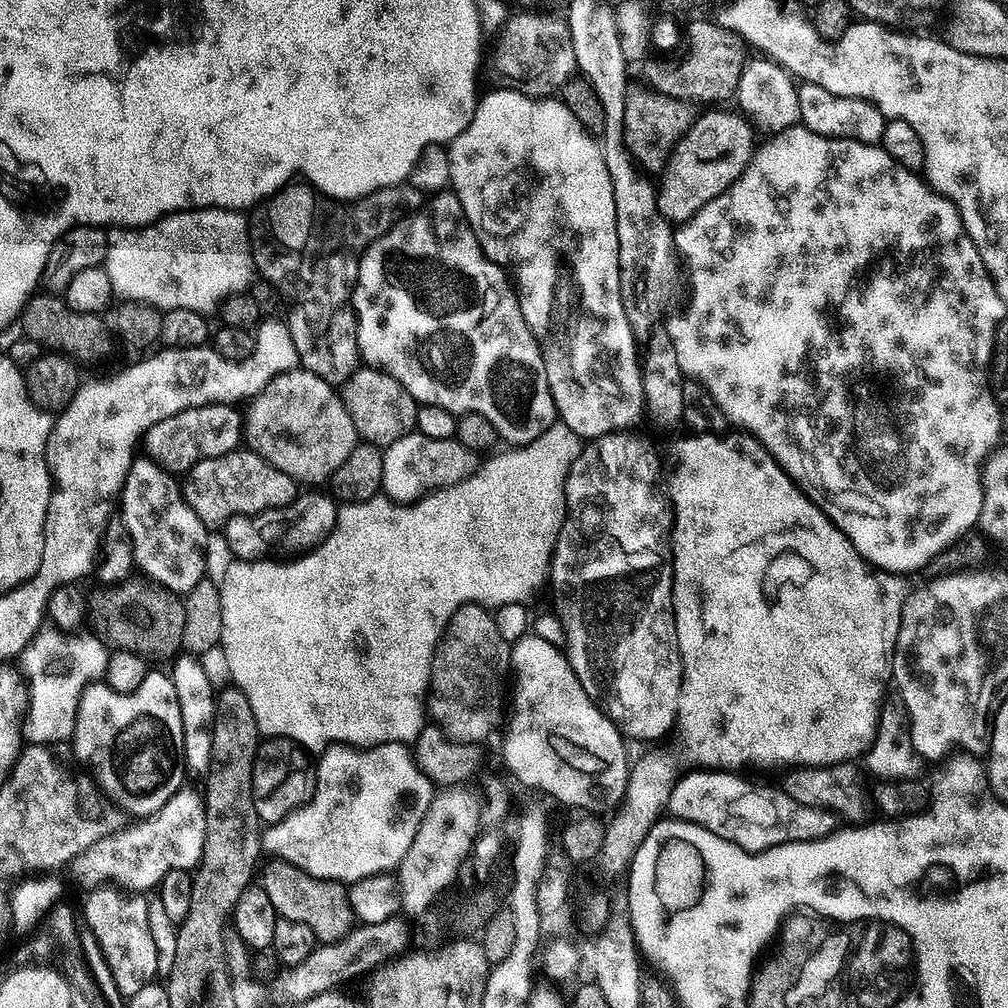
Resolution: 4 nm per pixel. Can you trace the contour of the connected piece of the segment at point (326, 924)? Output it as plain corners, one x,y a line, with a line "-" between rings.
272,862
264,872
262,887
266,894
270,894
270,902
274,902
277,917
294,922
306,922
306,926
314,930
320,944
333,944
335,940
343,939
353,931
357,923
349,889
341,881
323,880
311,876
301,868
295,868
293,864

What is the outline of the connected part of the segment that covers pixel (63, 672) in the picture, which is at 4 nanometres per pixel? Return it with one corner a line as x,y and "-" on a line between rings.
80,634
80,644
64,644
64,648
76,648
76,652
80,652
76,668
60,668
60,664
52,664
56,672
38,670
31,673
30,705
26,722
26,736
31,743
56,746
59,740
71,741
82,694
88,685
103,681
108,671
109,649
99,635
91,635

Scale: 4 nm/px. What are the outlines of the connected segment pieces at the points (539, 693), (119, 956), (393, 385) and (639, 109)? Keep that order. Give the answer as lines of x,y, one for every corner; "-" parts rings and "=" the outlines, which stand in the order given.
525,634
520,640
511,645
512,650
512,672
514,673
514,684
516,680
516,693
510,696
510,715
506,720
506,728
508,724
508,733
504,736
504,764
512,771
512,776
520,784
525,784
528,788
533,788
536,792
545,792
548,796
553,796
560,804
573,804
576,808
584,808
580,810
592,810
596,804
596,796
612,796
622,794
628,785
628,774
630,771
630,761
624,757
625,737
612,719
608,717
604,711
596,704
592,703
591,698
586,694
586,690
582,690
582,682
578,682
578,678
574,674
574,670
570,666
567,655
559,647
552,645
545,638
537,634
=
112,886
97,887
85,896
83,923
88,923
117,990
124,998
138,994
142,986
157,979
158,950
154,950
154,937
150,935
149,901
143,895
125,894
=
371,366
357,368
355,375
342,385
342,397
363,443
387,446
415,429
416,399
389,372
=
644,88
627,89
625,98
625,142
632,159
645,173
663,173
676,143
687,132
694,119
693,105
687,100
676,100
673,96
661,96
659,91
647,92

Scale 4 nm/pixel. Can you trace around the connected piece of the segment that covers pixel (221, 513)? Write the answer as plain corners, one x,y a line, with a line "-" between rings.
251,450
227,452
218,458
199,460
193,468
189,468
182,480
186,502
209,526
222,526
231,516
255,516
261,512
270,512
273,508
284,508
292,503
298,495
298,482
290,474
278,470
270,462

